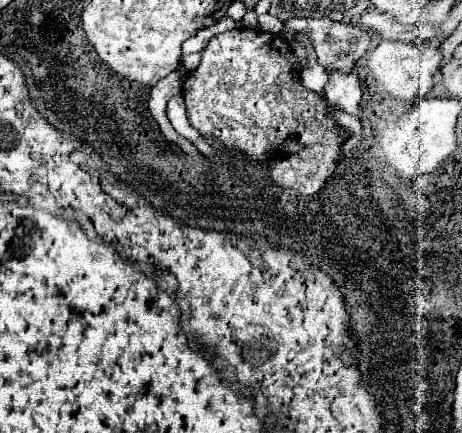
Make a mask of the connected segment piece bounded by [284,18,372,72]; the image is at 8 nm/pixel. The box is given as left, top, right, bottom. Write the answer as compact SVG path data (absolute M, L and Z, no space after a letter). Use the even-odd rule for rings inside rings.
M290 18L284 22L284 28L296 30L298 34L306 34L306 38L312 40L318 62L328 70L340 70L340 72L352 72L356 60L368 50L370 40L372 40L370 34L360 30L358 26L334 22L330 18Z

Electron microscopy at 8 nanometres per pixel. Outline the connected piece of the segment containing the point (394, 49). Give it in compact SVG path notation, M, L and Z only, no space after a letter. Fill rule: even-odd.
M382 40L368 56L368 68L372 70L376 82L390 92L394 98L404 102L412 102L414 98L424 98L434 88L434 74L442 66L442 52L440 48L426 46L422 42L402 42L402 40ZM428 54L428 60L426 60ZM410 60L410 66L406 66ZM420 60L420 62L418 62Z

